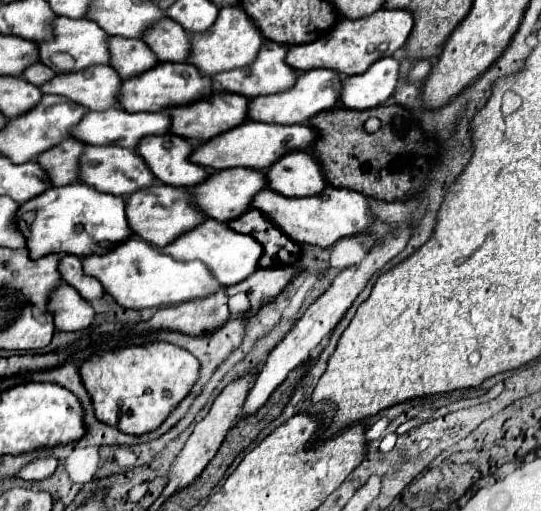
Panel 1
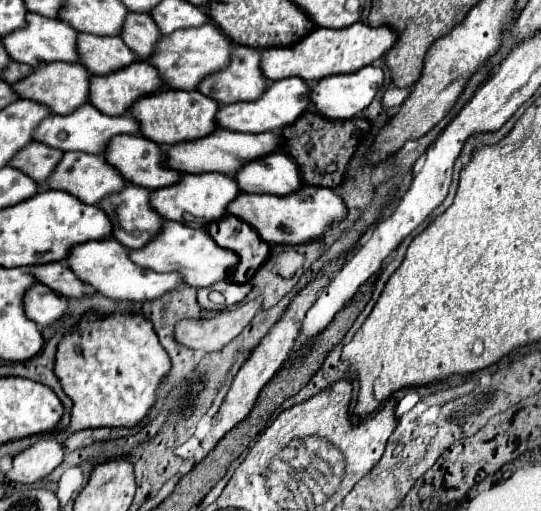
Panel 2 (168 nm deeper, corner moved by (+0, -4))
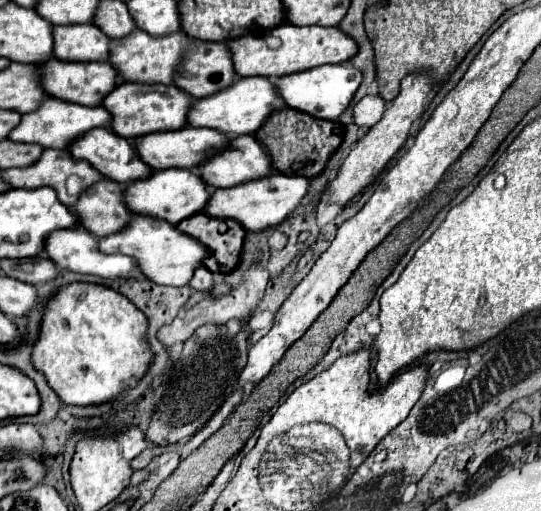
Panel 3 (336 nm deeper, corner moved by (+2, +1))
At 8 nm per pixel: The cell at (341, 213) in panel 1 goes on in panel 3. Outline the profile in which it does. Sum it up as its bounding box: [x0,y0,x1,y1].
[204,172,308,232]

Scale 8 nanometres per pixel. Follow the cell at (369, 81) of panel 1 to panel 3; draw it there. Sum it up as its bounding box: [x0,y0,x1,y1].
[274,64,362,120]

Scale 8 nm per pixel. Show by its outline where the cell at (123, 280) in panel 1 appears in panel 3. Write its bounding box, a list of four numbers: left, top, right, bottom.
[44,228,134,278]

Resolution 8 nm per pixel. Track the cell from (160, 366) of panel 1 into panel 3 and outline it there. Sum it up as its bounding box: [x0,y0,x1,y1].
[32,282,154,404]

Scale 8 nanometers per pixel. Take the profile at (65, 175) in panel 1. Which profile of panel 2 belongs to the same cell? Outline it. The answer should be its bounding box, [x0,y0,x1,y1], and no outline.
[10,143,64,183]

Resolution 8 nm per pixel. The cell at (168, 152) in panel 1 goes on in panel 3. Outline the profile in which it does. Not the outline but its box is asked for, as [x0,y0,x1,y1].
[66,128,150,184]

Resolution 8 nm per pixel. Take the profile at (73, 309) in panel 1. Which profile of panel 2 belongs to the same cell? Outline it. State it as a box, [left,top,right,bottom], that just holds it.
[24,283,68,327]

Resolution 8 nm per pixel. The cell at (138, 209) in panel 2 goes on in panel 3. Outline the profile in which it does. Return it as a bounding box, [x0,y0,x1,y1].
[70,180,130,238]

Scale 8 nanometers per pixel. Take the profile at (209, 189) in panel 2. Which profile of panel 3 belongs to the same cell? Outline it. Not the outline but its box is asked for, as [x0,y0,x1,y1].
[122,170,210,224]

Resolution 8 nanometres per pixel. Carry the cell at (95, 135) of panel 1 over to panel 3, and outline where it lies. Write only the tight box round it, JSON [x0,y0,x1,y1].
[8,98,110,148]

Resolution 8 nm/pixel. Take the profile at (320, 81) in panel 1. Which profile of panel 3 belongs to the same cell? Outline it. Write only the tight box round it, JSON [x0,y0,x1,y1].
[186,76,282,136]

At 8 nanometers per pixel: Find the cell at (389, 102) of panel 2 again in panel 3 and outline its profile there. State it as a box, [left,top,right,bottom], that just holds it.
[354,96,386,128]

